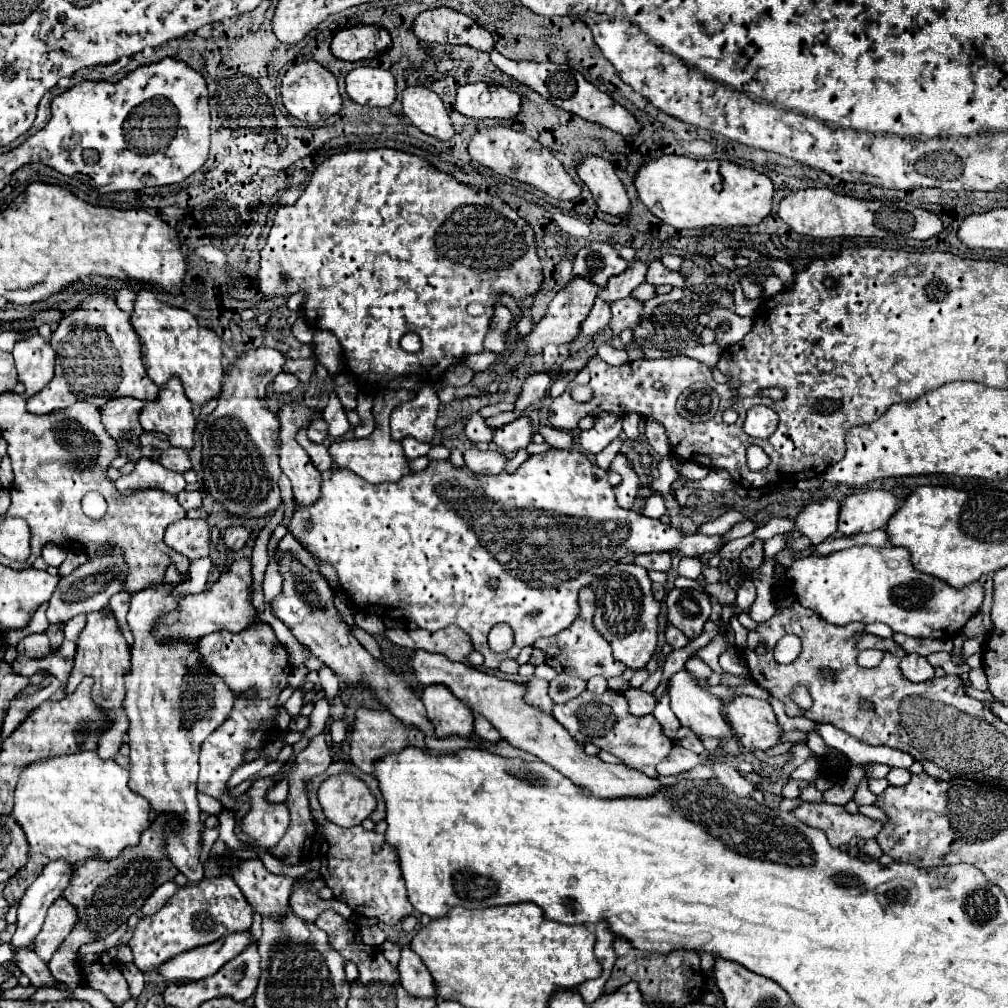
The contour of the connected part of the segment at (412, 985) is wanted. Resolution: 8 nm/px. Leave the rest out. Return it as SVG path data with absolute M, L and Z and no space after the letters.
M410 947L402 949L402 959L398 963L398 971L400 971L400 983L410 995L422 997L422 999L438 997L432 975L428 973L428 969L420 961L420 957L410 951Z

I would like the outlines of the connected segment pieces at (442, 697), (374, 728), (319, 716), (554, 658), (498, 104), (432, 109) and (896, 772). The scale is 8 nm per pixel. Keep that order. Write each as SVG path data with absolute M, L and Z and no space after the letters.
M428 685L422 693L422 701L428 711L428 719L436 727L438 739L450 735L468 737L474 733L472 711L460 699L456 699L448 687Z
M360 707L350 731L350 759L362 773L372 773L372 763L386 753L400 751L408 741L408 727L380 709Z
M328 699L316 701L314 711L312 711L312 715L310 715L310 727L304 731L304 737L306 737L306 739L312 739L314 735L322 733L324 727L326 727L328 717L330 717L330 701L328 701Z
M584 587L584 589L580 591L578 603L580 603L580 613L578 613L576 621L574 621L568 629L560 631L560 633L556 633L556 635L552 635L552 637L538 639L538 641L534 643L534 647L538 647L538 649L544 651L546 663L548 663L550 667L554 667L558 673L568 673L568 675L580 677L580 679L584 679L584 681L588 681L588 679L594 677L594 675L600 675L600 677L604 677L604 679L622 675L624 669L626 669L626 665L620 663L620 661L616 661L616 659L612 657L612 649L610 649L608 641L600 635L600 631L598 631L598 629L594 627L594 623L592 623L594 611L596 611L596 595L594 595L594 591L592 591L590 587Z
M466 83L460 87L460 91L456 95L456 109L462 115L474 117L474 119L510 119L510 117L518 115L518 111L520 111L520 95L502 85L490 87L486 83Z
M408 85L402 93L402 107L408 119L424 133L448 141L454 135L452 121L448 117L448 111L442 103L442 99L420 85Z
M890 769L890 773L886 775L890 785L906 785L910 781L912 773L908 769Z

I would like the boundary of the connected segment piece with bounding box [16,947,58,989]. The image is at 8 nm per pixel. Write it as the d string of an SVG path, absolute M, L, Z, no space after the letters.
M26 947L26 949L20 949L20 955L16 955L16 965L18 965L18 969L24 973L24 975L28 975L30 977L30 981L32 981L32 985L36 987L36 989L40 989L40 987L52 987L52 985L56 985L58 981L52 977L52 973L50 973L50 969L48 969L48 965L34 953L34 949L30 949L30 947Z

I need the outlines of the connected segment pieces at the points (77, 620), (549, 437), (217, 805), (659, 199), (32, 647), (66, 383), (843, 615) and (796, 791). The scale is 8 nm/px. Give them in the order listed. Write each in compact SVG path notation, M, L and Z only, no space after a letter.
M80 614L76 617L72 617L70 621L66 621L66 623L64 623L64 637L66 637L66 639L70 639L70 641L74 641L74 639L78 637L78 633L84 629L85 625L85 614Z
M540 427L540 433L544 435L546 443L550 443L552 447L558 447L558 449L572 449L574 447L574 439L568 431L560 431L554 427Z
M198 793L197 799L202 812L217 815L222 811L221 803L217 799L210 797L209 795Z
M660 155L658 159L644 161L636 171L634 179L640 201L664 223L674 229L690 229L690 227L734 227L734 225L756 225L772 211L772 181L758 173L756 169L742 167L730 161L718 159L690 159L680 155Z
M28 635L18 643L18 653L40 659L48 653L48 639L38 637L38 635Z
M88 293L78 309L60 319L56 331L52 333L50 345L56 353L56 373L40 393L28 399L30 413L44 415L90 397L110 399L118 395L132 395L136 399L148 401L156 399L158 395L156 383L152 383L144 371L140 339L128 323L128 313L122 311L116 305L116 299L108 293Z
M864 545L832 555L812 555L794 561L786 571L786 579L798 601L832 625L880 621L892 631L922 639L954 639L984 601L984 587L978 581L970 583L964 591L950 587L934 575L916 571L906 547Z
M798 780L799 782L789 781L787 784L784 785L782 789L782 797L788 799L795 799L798 798L800 795L801 788L808 785L810 782L805 780Z

